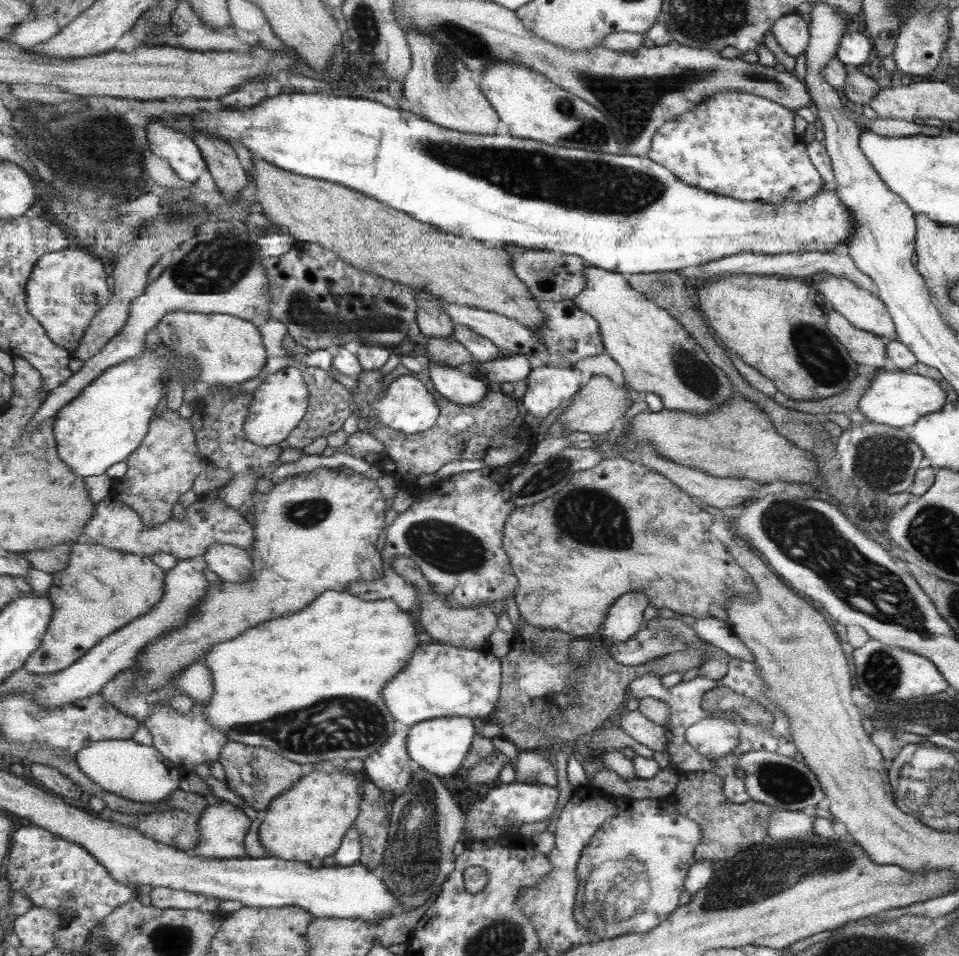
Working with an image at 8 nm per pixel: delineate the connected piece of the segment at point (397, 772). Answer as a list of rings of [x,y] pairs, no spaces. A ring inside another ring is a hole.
[[[407,730],[394,734],[378,749],[364,759],[363,776],[375,783],[381,790],[400,790],[410,781],[410,761],[406,750]]]

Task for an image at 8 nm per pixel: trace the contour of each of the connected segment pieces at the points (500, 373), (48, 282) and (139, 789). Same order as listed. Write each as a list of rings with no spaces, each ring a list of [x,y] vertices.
[[[511,355],[503,359],[477,363],[478,374],[484,374],[490,382],[506,383],[524,380],[528,378],[531,365],[525,355]]]
[[[66,248],[45,254],[30,279],[30,312],[48,330],[54,342],[73,354],[80,349],[94,318],[114,298],[114,282],[110,282],[110,276],[114,274],[110,274],[110,266],[106,263],[106,258],[91,252],[90,248]]]
[[[134,739],[94,743],[81,750],[77,759],[88,777],[102,786],[104,790],[136,800],[136,802],[164,802],[181,784],[180,773],[182,771],[179,767],[176,767],[170,760],[164,760],[164,755],[157,747],[136,744]]]

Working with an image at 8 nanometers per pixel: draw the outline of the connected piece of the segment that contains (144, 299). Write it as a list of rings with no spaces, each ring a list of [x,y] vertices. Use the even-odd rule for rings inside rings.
[[[207,221],[196,228],[196,234],[183,242],[173,251],[173,259],[165,267],[161,275],[152,283],[149,283],[144,294],[134,298],[130,302],[130,321],[122,330],[122,333],[110,342],[108,346],[95,358],[80,369],[70,381],[61,388],[49,394],[49,398],[42,404],[42,408],[34,414],[32,422],[28,424],[28,432],[36,431],[40,425],[50,418],[60,414],[60,411],[72,401],[79,398],[86,388],[89,388],[97,378],[100,378],[113,366],[125,364],[126,362],[138,359],[144,352],[145,335],[152,329],[155,330],[162,318],[170,312],[186,310],[198,314],[229,314],[235,318],[245,319],[247,322],[255,323],[257,326],[268,323],[271,320],[270,314],[270,284],[266,278],[266,270],[262,266],[262,254],[258,244],[251,242],[240,229],[236,228],[231,221]]]

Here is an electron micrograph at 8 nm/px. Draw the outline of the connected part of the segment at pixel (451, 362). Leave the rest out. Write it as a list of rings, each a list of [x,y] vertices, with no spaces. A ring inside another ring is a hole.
[[[427,338],[426,362],[440,363],[446,367],[458,367],[460,364],[474,363],[473,355],[466,351],[454,338],[434,339]]]

